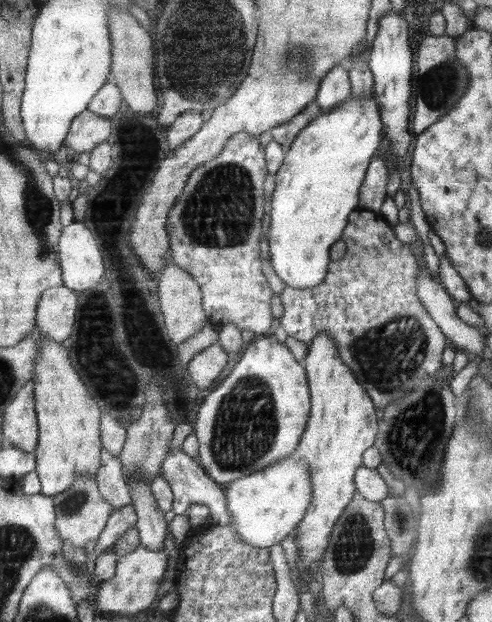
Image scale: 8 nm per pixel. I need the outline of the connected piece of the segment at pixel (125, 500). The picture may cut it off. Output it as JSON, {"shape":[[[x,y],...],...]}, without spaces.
{"shape":[[[103,449],[102,463],[98,472],[100,493],[109,501],[113,510],[132,506],[130,486],[124,471],[122,460],[119,456]]]}

